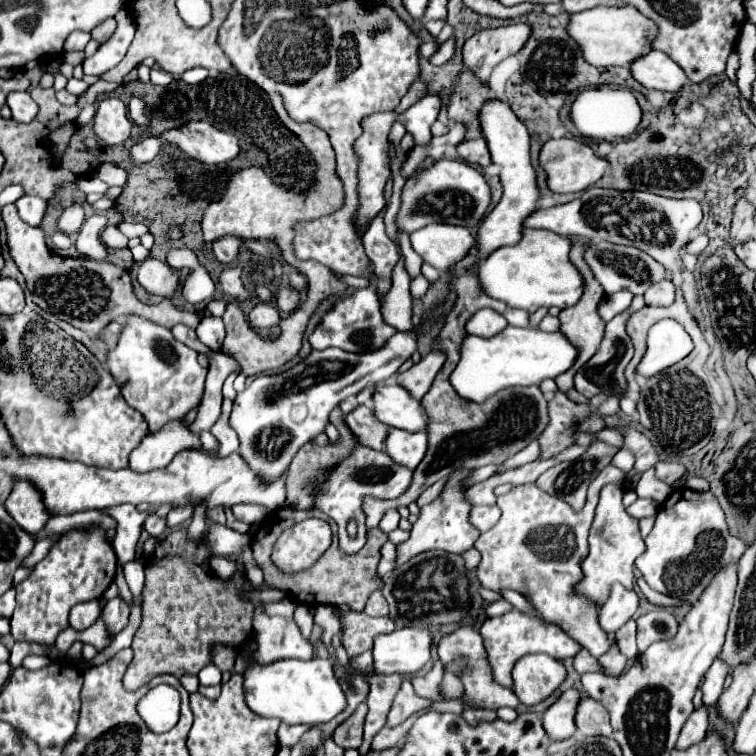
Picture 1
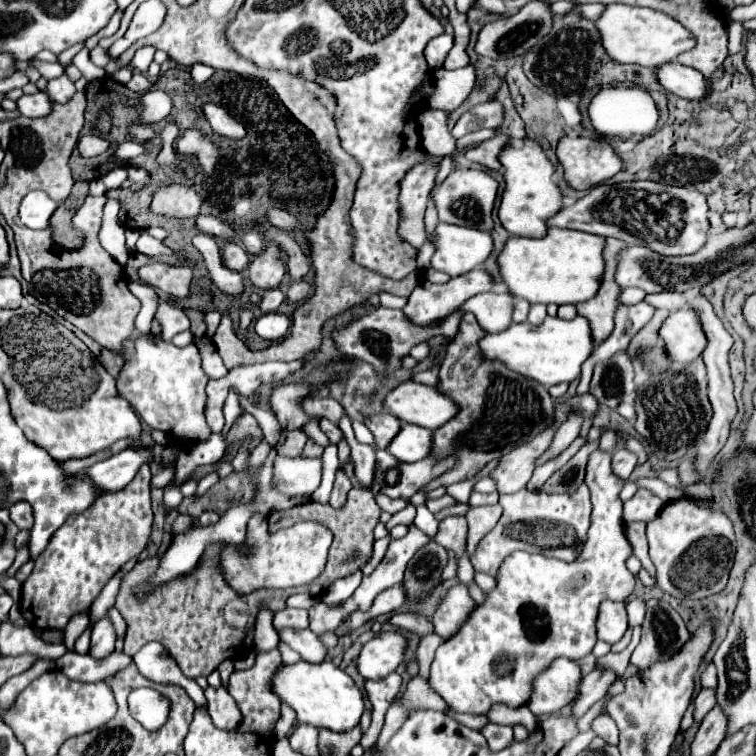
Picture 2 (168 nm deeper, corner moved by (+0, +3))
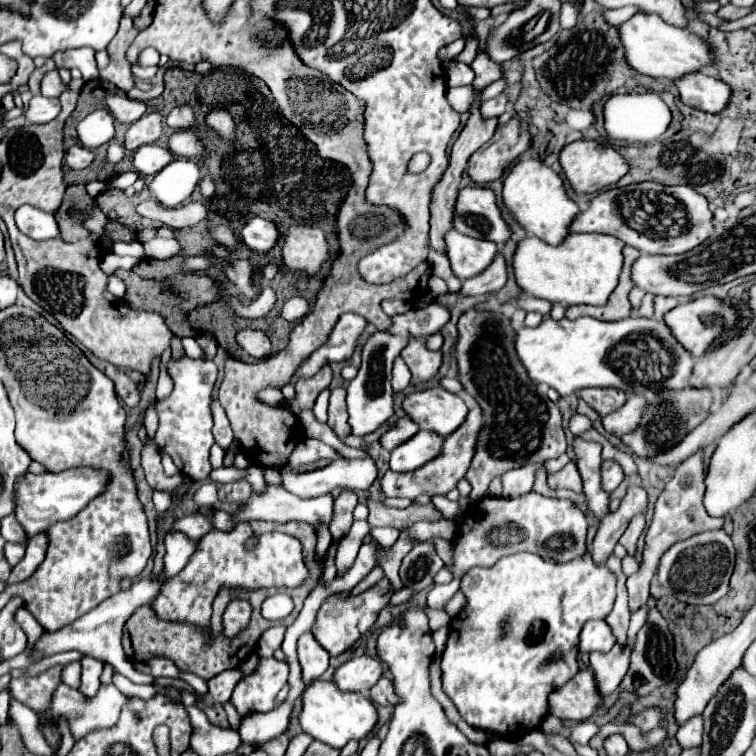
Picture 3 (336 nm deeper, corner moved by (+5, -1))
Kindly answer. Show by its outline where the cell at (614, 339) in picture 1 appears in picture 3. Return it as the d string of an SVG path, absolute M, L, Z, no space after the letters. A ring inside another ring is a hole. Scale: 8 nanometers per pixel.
M582 389L578 391L578 395L602 417L620 409L626 403L626 393L618 389Z

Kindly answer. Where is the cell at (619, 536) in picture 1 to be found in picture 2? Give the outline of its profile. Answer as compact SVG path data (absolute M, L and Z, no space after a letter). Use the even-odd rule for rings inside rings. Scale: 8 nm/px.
M597 449L589 457L587 465L587 487L591 489L591 527L587 533L587 541L583 551L573 563L563 563L557 559L543 557L539 553L515 551L511 553L499 573L497 573L497 589L487 595L487 601L477 607L467 623L455 633L451 639L443 641L435 653L431 663L431 687L445 699L445 703L461 713L485 715L493 703L507 705L525 705L531 695L531 681L535 673L547 669L547 665L555 657L567 657L573 661L583 659L591 653L597 643L595 621L599 615L599 605L605 599L625 601L635 591L635 577L627 569L627 559L633 555L631 543L625 537L623 527L623 503L619 499L619 491L625 485L621 477L617 477L611 469L611 455Z

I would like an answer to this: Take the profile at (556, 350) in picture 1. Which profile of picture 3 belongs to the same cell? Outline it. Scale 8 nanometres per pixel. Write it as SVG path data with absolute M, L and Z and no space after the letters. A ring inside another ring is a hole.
M580 317L576 321L570 319L544 319L534 329L520 329L516 339L516 349L520 361L526 365L528 375L536 383L546 383L554 387L562 397L576 393L586 387L614 387L624 393L646 393L656 395L666 389L684 389L688 377L692 375L692 367L696 359L688 349L684 349L676 337L672 335L670 327L664 321L654 321L646 317L626 317L620 321L598 321L594 317Z

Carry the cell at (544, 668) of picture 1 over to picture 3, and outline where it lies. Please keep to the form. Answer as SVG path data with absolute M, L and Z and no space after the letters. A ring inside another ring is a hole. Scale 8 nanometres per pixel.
M592 669L578 671L562 689L550 695L550 715L556 715L562 721L570 723L590 719L600 705L602 695L598 693Z

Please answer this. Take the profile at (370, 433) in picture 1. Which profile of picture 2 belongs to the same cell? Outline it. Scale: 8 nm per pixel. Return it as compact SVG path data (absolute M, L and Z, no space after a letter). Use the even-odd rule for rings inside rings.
M383 411L383 413L379 413L379 415L367 417L367 419L365 419L365 425L367 425L369 431L373 433L377 449L385 449L385 447L391 443L391 439L393 439L393 437L399 433L399 429L401 429L399 419L393 417L391 413L387 413L387 411Z

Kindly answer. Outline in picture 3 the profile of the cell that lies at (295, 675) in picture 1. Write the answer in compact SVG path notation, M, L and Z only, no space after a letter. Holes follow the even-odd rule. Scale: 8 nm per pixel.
M312 681L304 689L302 701L304 701L302 713L300 713L302 729L308 735L312 735L314 739L318 739L334 749L342 749L352 739L356 739L356 741L366 739L366 735L378 723L378 711L370 699L366 699L360 693L342 693L342 691L334 689L332 681Z

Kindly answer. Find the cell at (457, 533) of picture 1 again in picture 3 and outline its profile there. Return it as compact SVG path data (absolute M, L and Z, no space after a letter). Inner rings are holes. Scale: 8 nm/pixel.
M388 579L380 581L374 589L362 593L362 597L352 597L352 595L350 595L346 601L342 601L342 599L338 597L338 593L336 593L336 595L328 597L328 601L322 603L322 609L316 613L316 621L314 621L314 625L312 625L310 631L312 631L314 639L316 639L332 657L336 657L336 655L344 653L346 649L350 649L350 647L374 625L374 621L376 621L376 617L378 617L378 611L380 611L384 605L390 603L390 597L392 597L392 585L390 585Z

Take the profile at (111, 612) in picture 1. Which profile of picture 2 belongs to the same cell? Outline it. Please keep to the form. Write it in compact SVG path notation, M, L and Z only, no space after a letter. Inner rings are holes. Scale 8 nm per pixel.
M107 615L97 619L91 629L91 651L89 653L97 659L109 655L115 649L115 639L117 639L117 633L115 633L115 625L111 623L111 619Z

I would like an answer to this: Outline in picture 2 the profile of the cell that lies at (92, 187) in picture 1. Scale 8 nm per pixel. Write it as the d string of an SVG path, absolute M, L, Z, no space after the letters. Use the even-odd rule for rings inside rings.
M124 166L116 167L101 179L107 190L119 188L127 180L127 168Z

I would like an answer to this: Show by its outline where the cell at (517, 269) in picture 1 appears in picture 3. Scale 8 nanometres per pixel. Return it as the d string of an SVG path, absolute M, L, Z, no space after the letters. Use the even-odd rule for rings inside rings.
M570 233L558 247L552 247L538 237L528 237L518 243L514 253L514 277L528 295L538 299L548 299L552 303L564 301L564 305L606 305L622 273L622 249L624 243L614 235Z

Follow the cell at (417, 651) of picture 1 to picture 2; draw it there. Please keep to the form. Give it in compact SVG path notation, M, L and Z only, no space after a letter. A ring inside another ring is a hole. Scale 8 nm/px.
M381 631L359 653L357 671L365 679L383 679L393 673L405 659L409 639L401 631Z

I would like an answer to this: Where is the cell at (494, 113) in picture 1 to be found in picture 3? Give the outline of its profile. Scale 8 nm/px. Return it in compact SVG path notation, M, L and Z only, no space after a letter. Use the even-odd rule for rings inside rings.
M536 159L518 161L504 181L504 205L512 211L514 219L526 229L528 235L536 235L550 245L560 245L570 235L570 223L580 213L580 207L566 195L564 183L558 173L542 165Z

